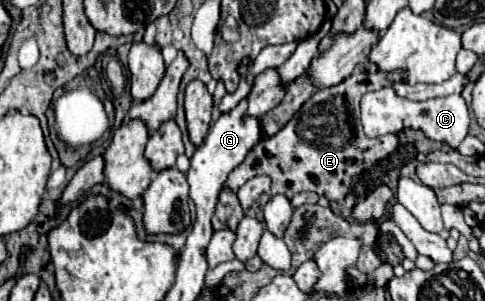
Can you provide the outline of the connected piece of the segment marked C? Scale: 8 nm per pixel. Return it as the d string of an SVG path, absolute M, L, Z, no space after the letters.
M391 89L367 93L361 99L361 119L363 119L363 129L369 137L379 137L387 133L399 133L407 127L421 129L429 139L443 141L451 145L453 149L465 139L469 133L469 109L463 101L461 95L449 95L441 99L427 99L427 101L409 101Z

